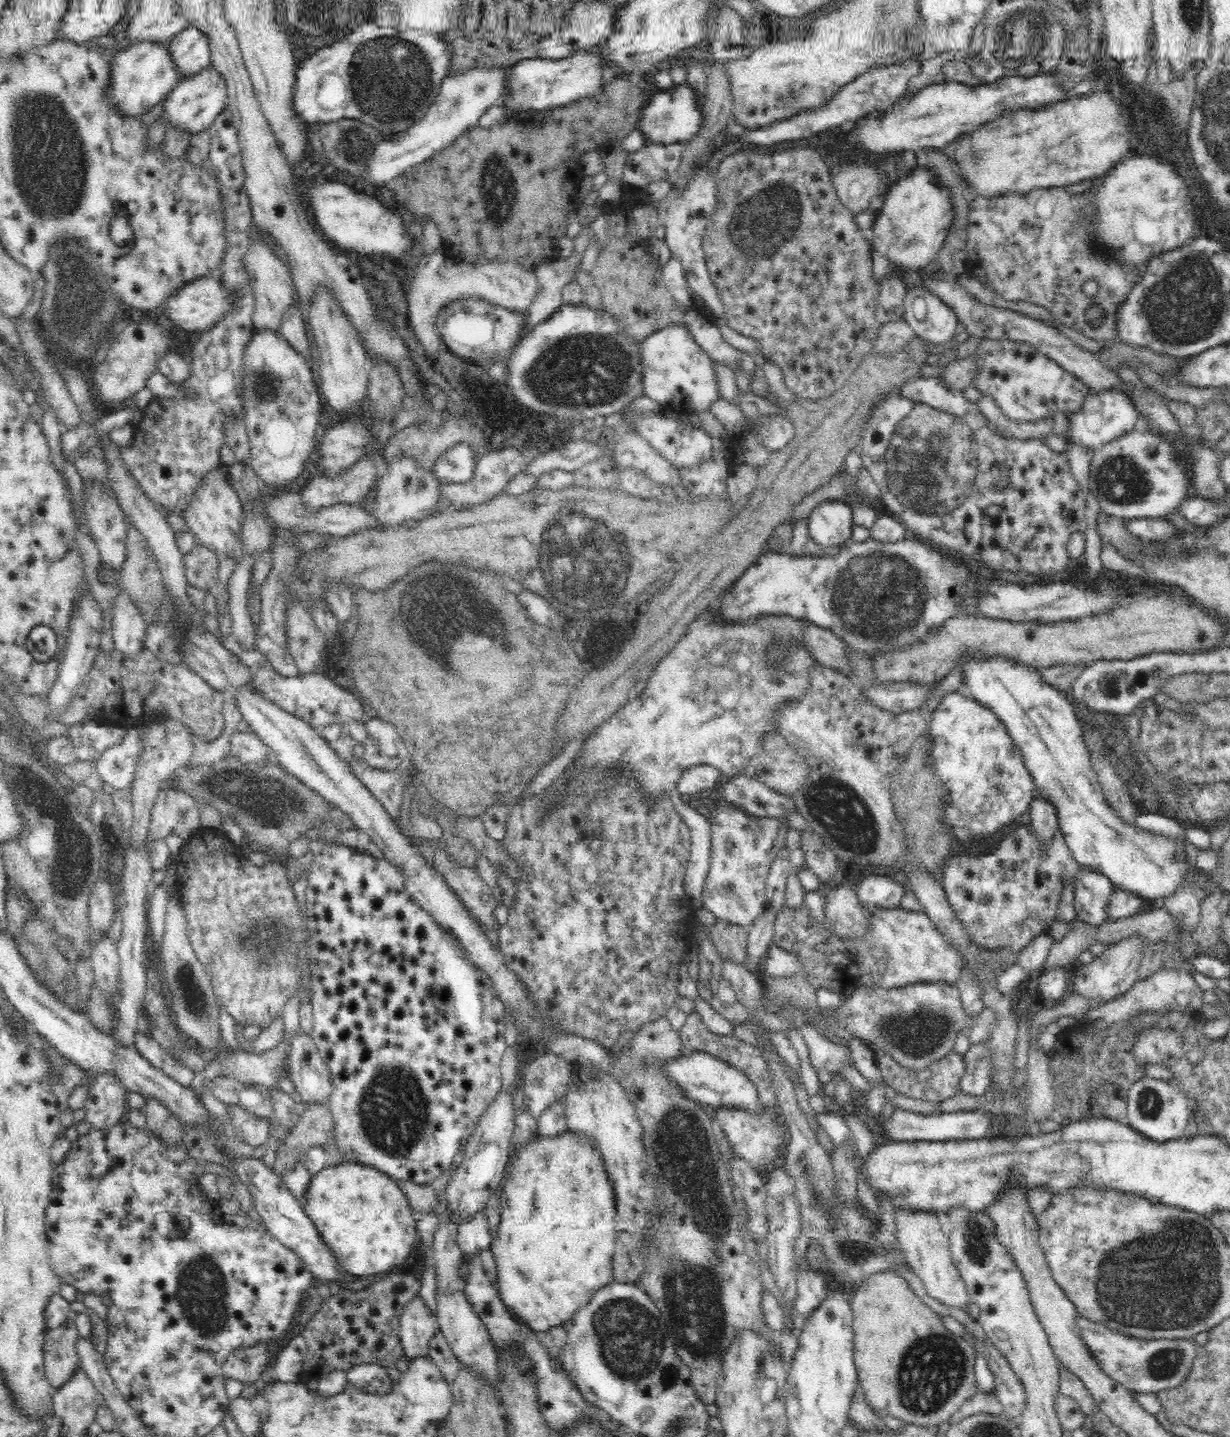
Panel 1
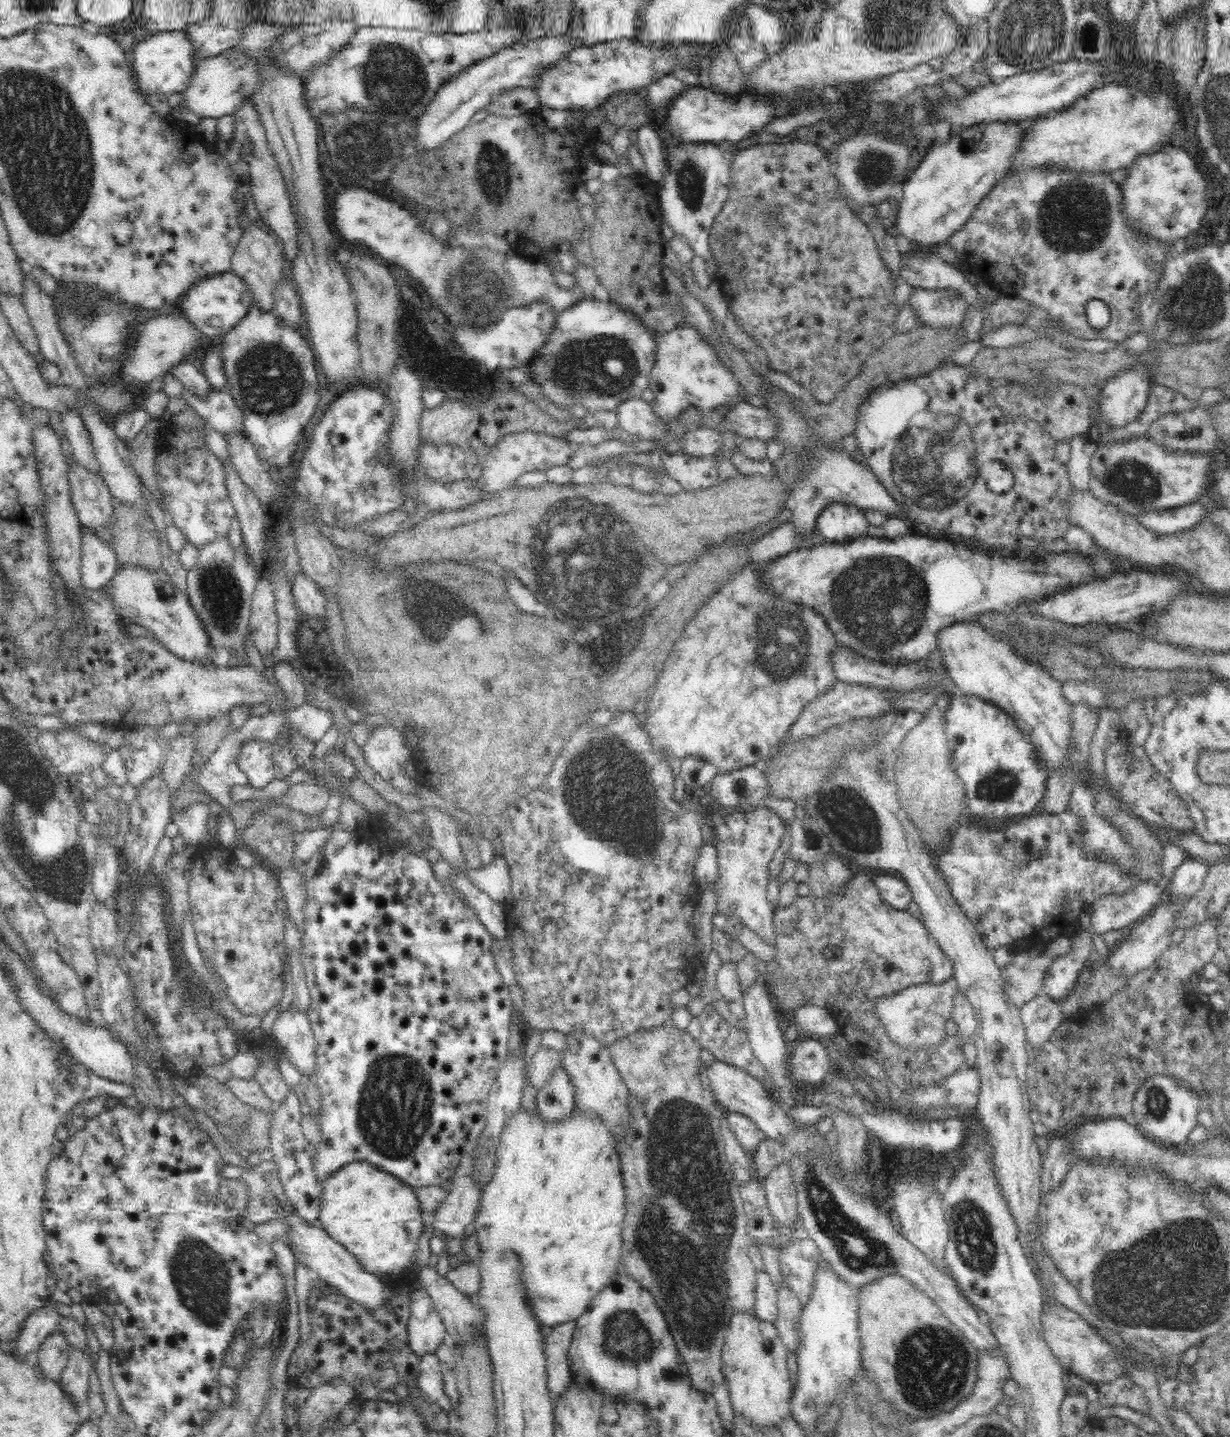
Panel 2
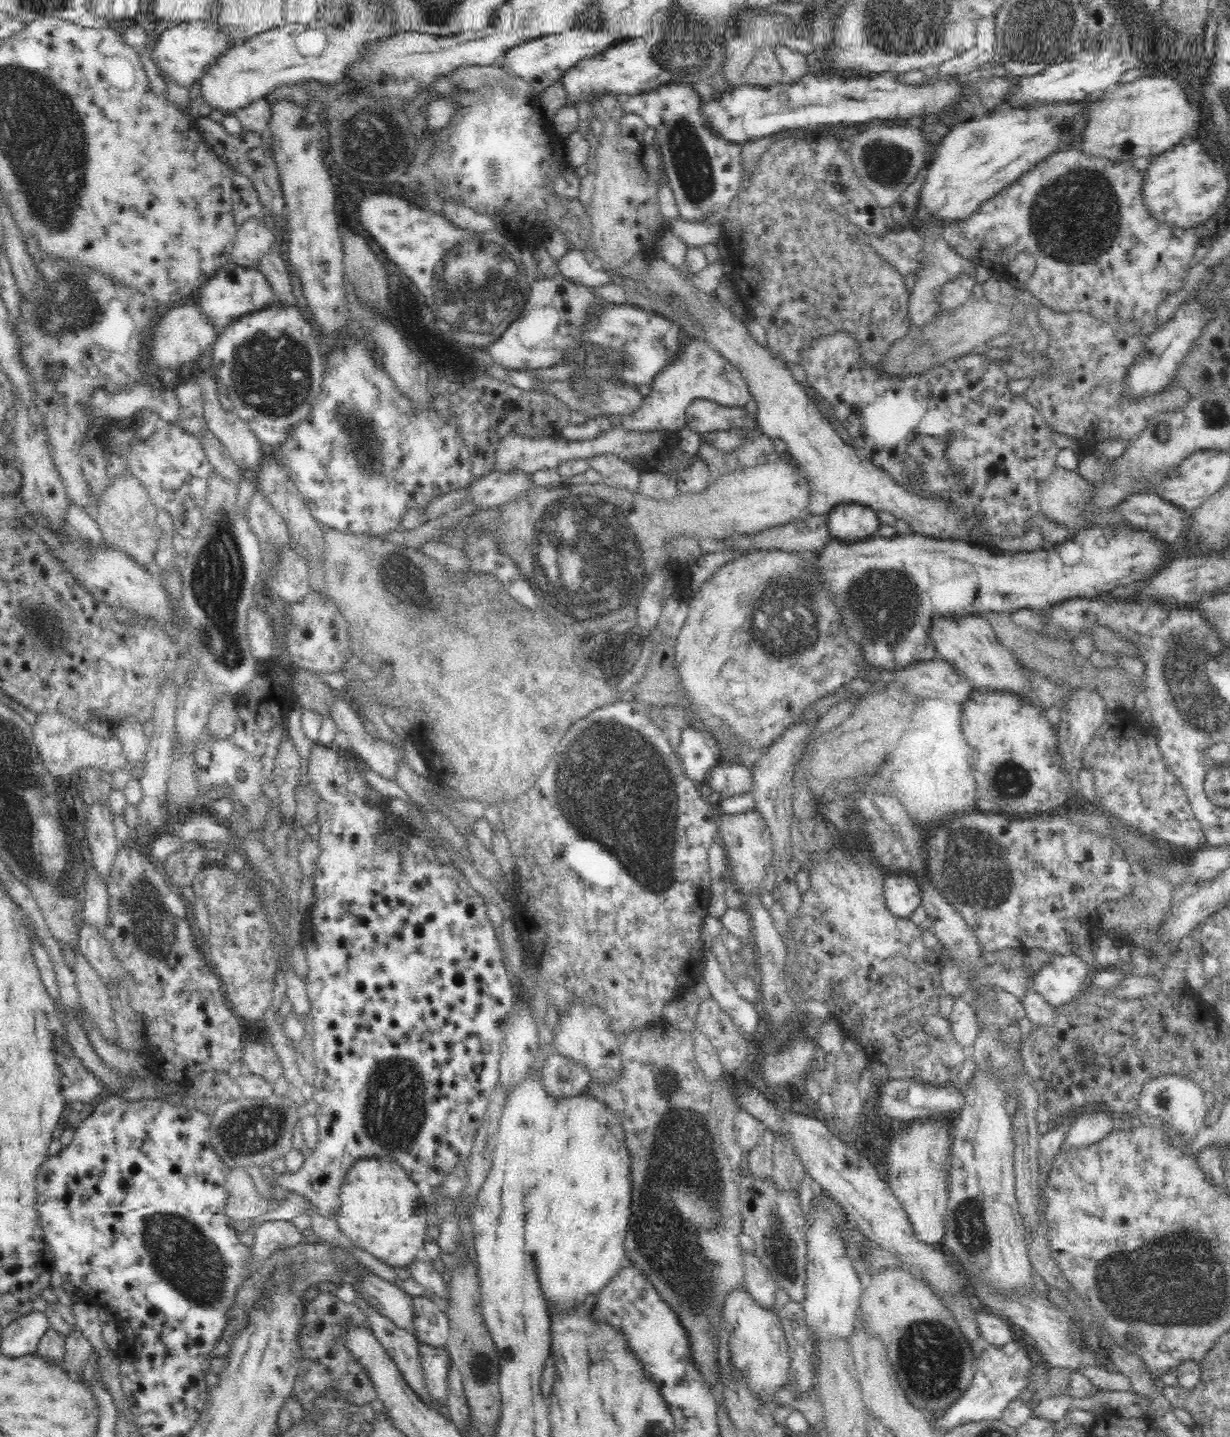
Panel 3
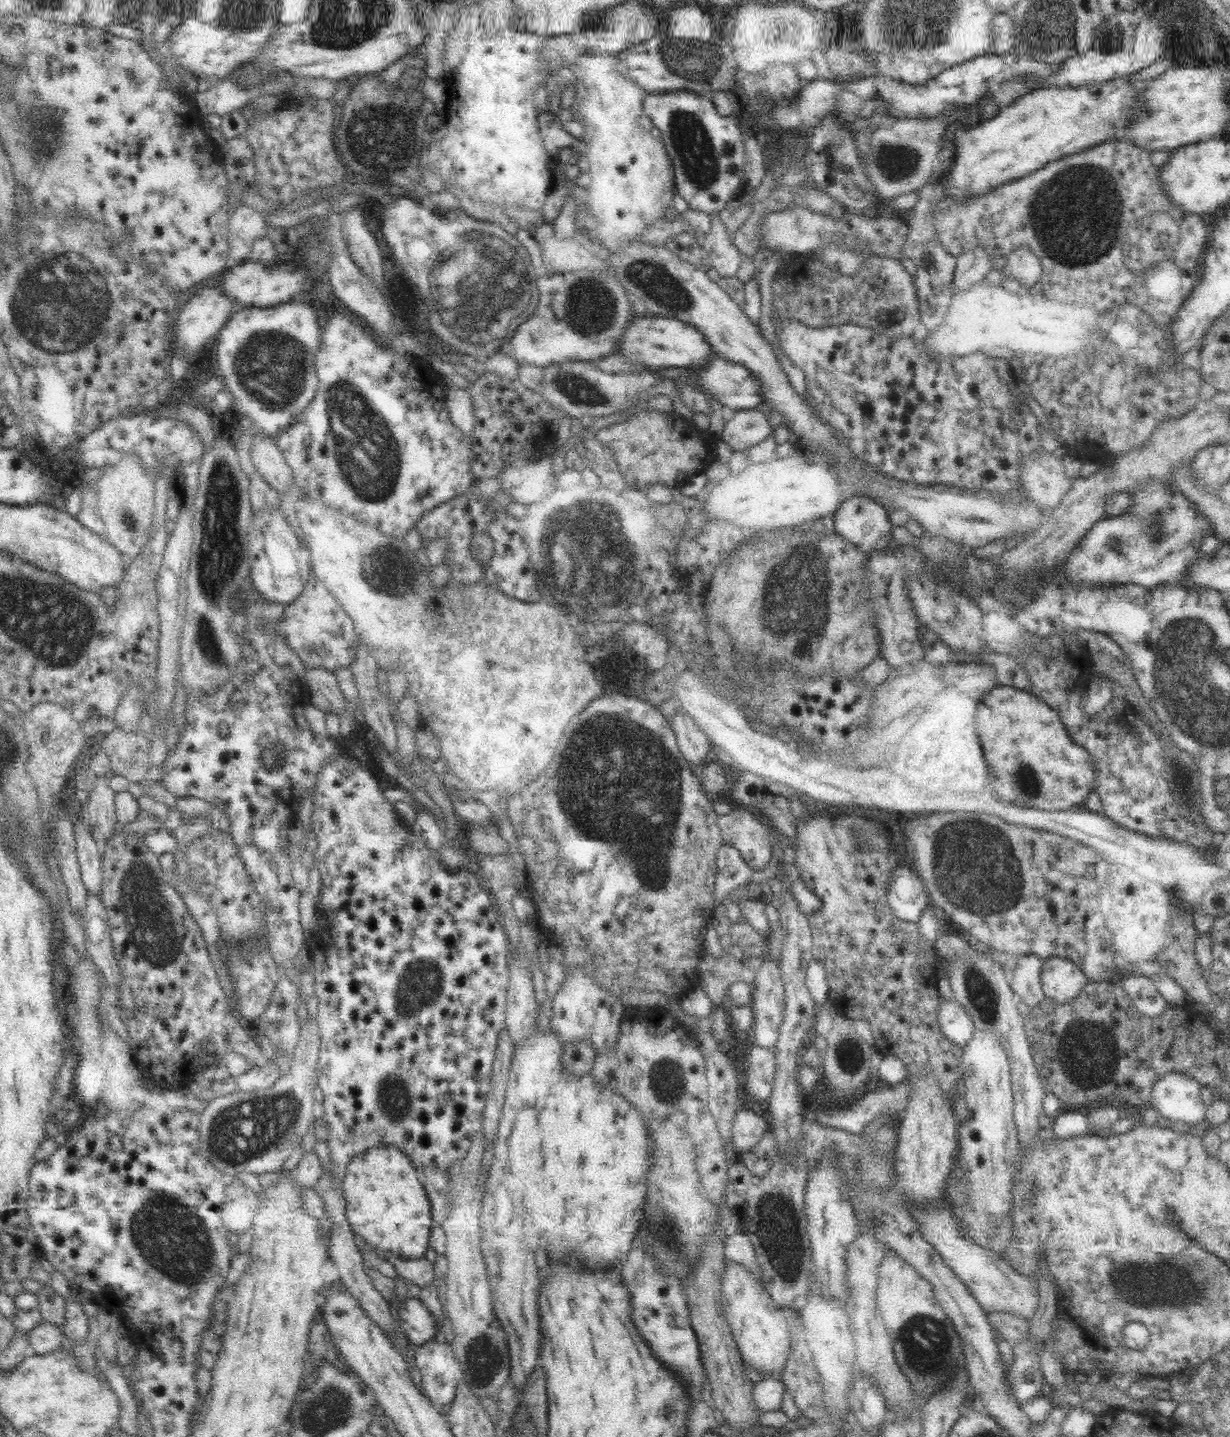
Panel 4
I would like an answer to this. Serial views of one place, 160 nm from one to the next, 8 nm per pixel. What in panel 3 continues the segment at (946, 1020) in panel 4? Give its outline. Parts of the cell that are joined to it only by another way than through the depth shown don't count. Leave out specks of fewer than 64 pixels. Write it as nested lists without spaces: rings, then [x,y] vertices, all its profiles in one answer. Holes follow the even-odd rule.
[[[957,997],[950,1012],[948,1012],[948,1017],[949,1031],[952,1038],[967,1051],[973,1049],[979,1030],[976,1013],[972,1011],[968,998]]]

